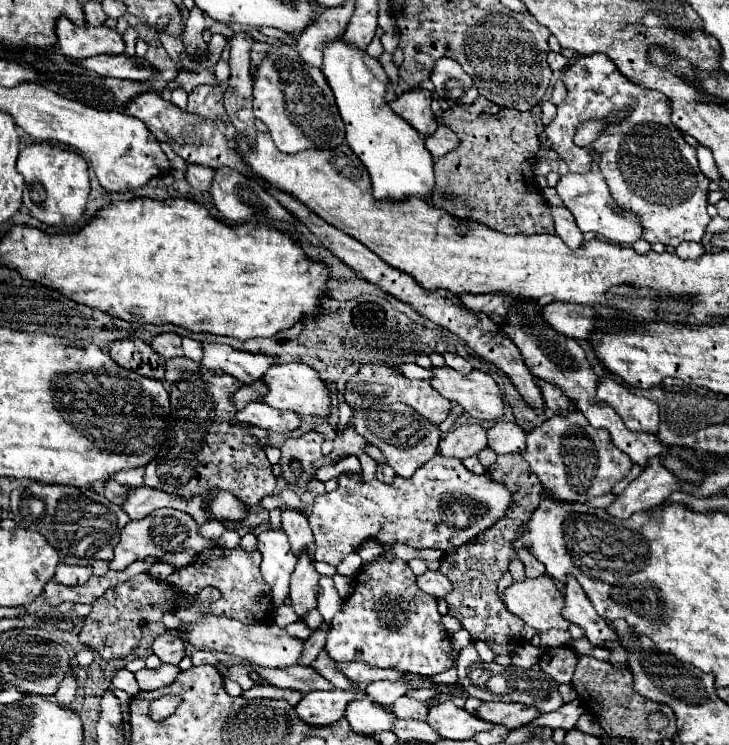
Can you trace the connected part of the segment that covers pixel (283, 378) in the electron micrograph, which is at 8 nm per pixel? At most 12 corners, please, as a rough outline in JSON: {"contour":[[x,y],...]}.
{"contour":[[304,363],[272,365],[262,397],[274,409],[326,417],[330,391]]}

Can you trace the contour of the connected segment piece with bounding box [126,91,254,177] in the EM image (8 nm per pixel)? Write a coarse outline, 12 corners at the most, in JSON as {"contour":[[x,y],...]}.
{"contour":[[156,91],[128,101],[158,141],[186,163],[242,169],[214,121],[190,115]]}

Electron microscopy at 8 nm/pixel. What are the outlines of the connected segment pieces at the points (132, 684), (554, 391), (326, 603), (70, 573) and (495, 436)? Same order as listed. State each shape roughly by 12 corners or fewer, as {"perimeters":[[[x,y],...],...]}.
{"perimeters":[[[120,669],[112,679],[114,689],[136,697],[140,691],[134,673]],[[536,377],[544,405],[568,413],[570,399],[556,385]],[[320,577],[318,611],[330,623],[340,609],[342,599],[334,581]],[[60,563],[54,579],[62,585],[82,585],[92,567]],[[516,421],[488,429],[488,447],[498,455],[522,453],[526,435]]]}

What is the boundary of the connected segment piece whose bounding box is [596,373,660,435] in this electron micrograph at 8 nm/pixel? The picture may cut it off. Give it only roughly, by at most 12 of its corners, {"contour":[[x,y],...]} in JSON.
{"contour":[[610,373],[596,397],[630,431],[658,433],[658,405],[634,395]]}

